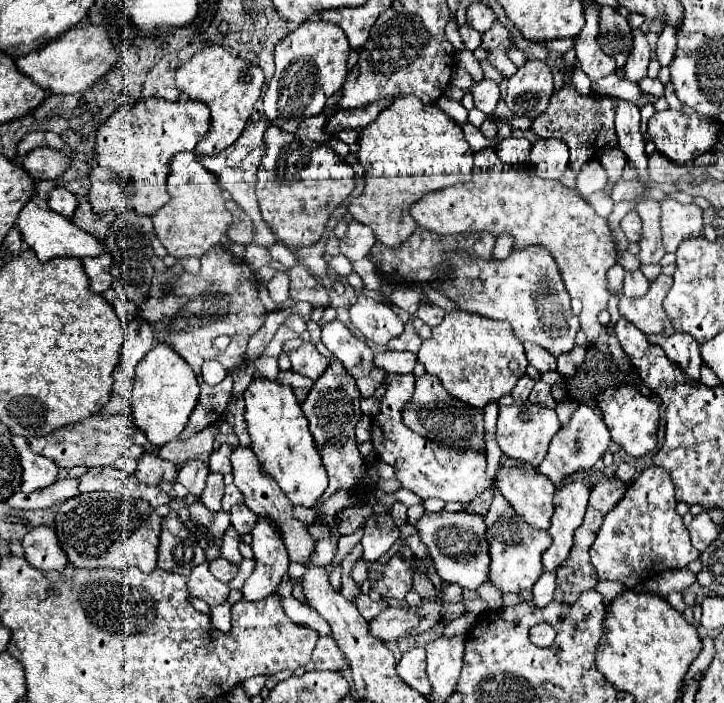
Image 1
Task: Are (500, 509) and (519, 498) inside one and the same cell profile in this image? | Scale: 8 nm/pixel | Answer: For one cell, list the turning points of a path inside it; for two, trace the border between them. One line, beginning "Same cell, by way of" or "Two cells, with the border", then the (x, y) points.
Two cells, with the border (497, 489), (523, 521), (526, 521), (535, 529), (549, 530)

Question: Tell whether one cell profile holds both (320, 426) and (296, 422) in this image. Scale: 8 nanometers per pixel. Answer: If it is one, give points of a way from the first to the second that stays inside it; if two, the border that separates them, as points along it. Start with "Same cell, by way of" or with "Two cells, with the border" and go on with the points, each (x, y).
Two cells, with the border (301, 404), (301, 409), (308, 419), (309, 429), (314, 437), (328, 475), (328, 487), (321, 502)

